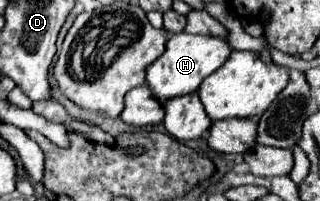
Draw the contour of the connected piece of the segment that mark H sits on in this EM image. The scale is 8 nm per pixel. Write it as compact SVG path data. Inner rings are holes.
M171 33L167 37L167 45L165 45L165 53L153 61L147 71L145 71L145 79L147 85L151 89L151 93L165 103L167 99L173 97L181 97L187 93L193 93L199 89L201 81L211 75L213 71L217 71L229 57L231 47L227 45L227 41L221 41L217 37L207 37L207 35L189 35L189 33Z

